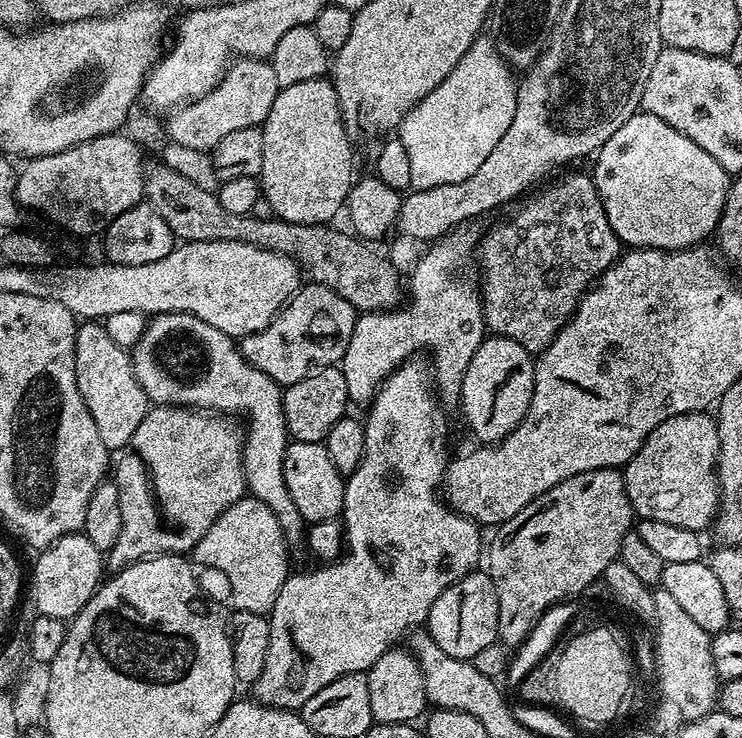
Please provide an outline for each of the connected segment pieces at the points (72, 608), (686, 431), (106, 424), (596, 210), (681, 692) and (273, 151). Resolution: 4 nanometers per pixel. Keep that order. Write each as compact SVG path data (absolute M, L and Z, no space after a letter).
M83 531L71 532L58 538L58 542L43 549L37 556L40 557L37 558L36 565L32 568L32 604L36 607L35 611L46 618L72 621L84 609L86 602L90 602L90 598L100 587L102 577L106 572L105 557L98 550L98 546L94 546L94 542L90 542L90 538L84 536Z
M691 412L666 418L662 426L655 428L642 442L642 446L624 465L624 485L630 498L633 513L640 520L670 522L670 526L682 526L698 533L715 521L720 506L720 481L716 479L718 458L718 426L715 415L708 412Z
M84 322L77 327L74 342L74 370L78 378L78 394L98 426L98 435L109 450L127 449L138 422L148 413L150 401L134 374L129 349L123 348L110 338L103 323Z
M576 172L557 184L547 184L543 185L545 188L541 192L533 191L513 216L498 221L478 240L478 287L480 299L484 302L487 331L510 338L533 354L539 354L546 346L550 346L552 339L560 332L560 327L576 311L584 293L622 255L622 245L606 218L606 210L602 210L602 202L591 175L584 173L583 176Z
M657 587L652 593L654 598L654 636L655 679L668 696L679 704L686 716L705 716L717 707L721 681L714 670L712 657L712 636L666 590Z
M331 79L298 82L280 89L262 127L262 170L258 179L262 198L270 202L273 217L288 224L327 225L335 221L332 219L345 207L354 175L353 141L344 129Z

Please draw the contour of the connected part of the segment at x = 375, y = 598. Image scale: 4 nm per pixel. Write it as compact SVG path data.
M409 358L400 367L395 368L380 383L380 389L377 390L376 396L367 405L368 417L363 417L362 420L366 434L366 450L362 454L362 462L358 462L358 466L346 477L344 482L342 523L346 551L331 562L321 563L319 565L321 568L312 568L309 572L293 571L286 578L282 590L278 590L278 602L274 602L272 611L268 616L270 646L266 650L266 666L262 666L262 674L258 674L256 683L250 688L251 695L261 704L271 708L298 710L306 702L310 702L310 698L314 698L314 694L318 694L318 690L322 690L322 686L330 686L330 682L334 682L334 678L342 678L346 674L354 674L355 672L367 673L368 668L374 666L374 662L378 662L378 658L382 658L382 654L386 654L389 648L399 645L409 633L419 629L427 621L430 606L434 606L434 602L438 598L438 594L442 594L442 590L446 590L454 582L467 576L479 565L476 564L479 560L481 563L481 529L476 521L461 516L459 512L448 507L438 491L444 483L444 472L448 469L450 459L448 444L444 441L448 436L448 420L444 417L446 415L445 409L430 383L429 369L425 365L423 368L418 361L419 359Z

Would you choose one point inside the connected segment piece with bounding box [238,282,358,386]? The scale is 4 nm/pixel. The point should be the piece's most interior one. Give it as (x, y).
(312, 330)

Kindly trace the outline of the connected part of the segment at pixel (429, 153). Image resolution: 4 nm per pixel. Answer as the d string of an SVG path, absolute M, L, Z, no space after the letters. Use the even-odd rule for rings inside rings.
M477 38L462 54L462 60L450 70L450 74L418 106L411 108L404 116L398 129L398 138L402 146L406 146L406 155L410 157L410 178L412 188L433 188L434 186L446 186L454 182L462 182L486 162L490 150L498 146L502 134L510 122L514 122L514 106L516 105L516 89L518 80L513 69L498 54L498 50L492 44L491 39Z

